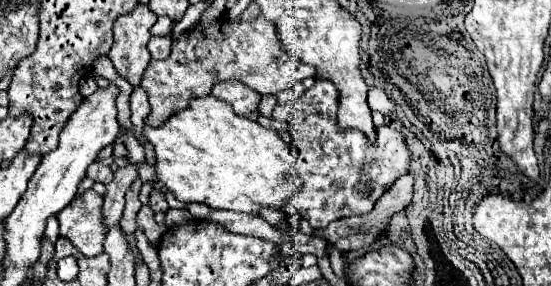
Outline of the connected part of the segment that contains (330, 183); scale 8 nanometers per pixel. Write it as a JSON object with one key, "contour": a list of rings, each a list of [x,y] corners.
{"contour":[[[315,79],[315,85],[289,105],[289,129],[299,151],[295,175],[303,179],[303,191],[287,209],[303,213],[303,219],[315,227],[327,227],[331,221],[371,211],[377,199],[409,171],[411,163],[403,135],[389,125],[375,129],[375,141],[357,129],[341,131],[337,125],[337,103],[339,89],[327,79]]]}

